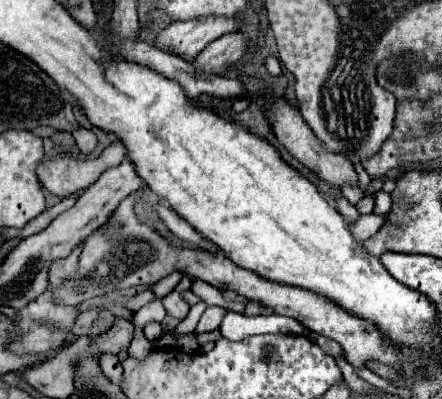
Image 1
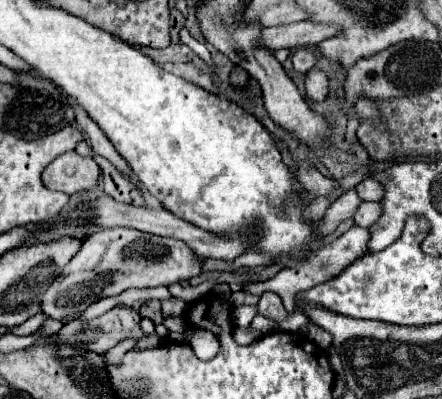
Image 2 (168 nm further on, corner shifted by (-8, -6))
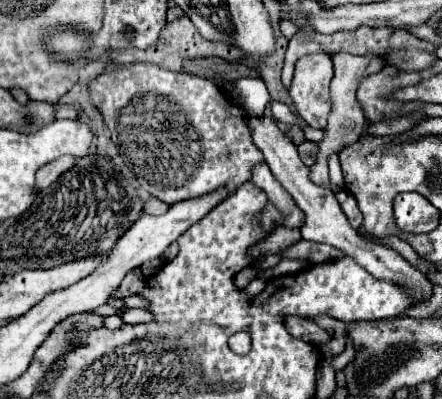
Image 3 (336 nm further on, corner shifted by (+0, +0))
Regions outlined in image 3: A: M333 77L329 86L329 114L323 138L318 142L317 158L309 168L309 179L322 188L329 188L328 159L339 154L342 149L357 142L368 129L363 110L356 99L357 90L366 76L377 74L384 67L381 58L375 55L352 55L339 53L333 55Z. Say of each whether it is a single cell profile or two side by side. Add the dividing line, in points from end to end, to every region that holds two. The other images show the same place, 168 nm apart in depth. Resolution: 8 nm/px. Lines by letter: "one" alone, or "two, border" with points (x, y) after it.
A: one

